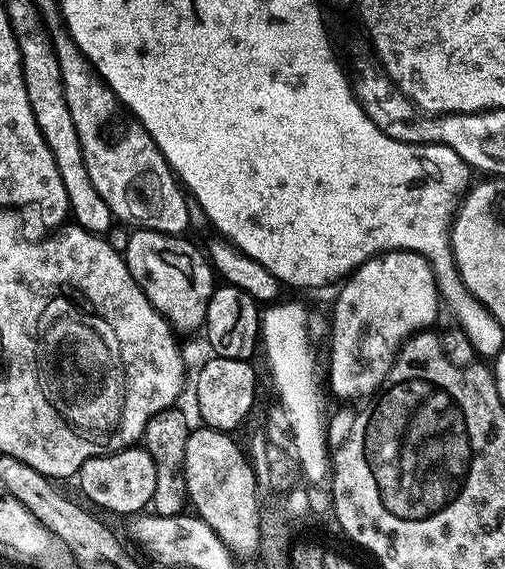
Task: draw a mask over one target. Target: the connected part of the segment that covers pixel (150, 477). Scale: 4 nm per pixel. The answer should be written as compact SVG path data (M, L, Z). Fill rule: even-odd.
M144 448L120 450L114 454L104 454L98 458L89 458L87 464L76 474L75 482L81 485L81 490L101 510L110 510L113 514L129 514L136 516L146 509L153 501L155 492L155 460Z

